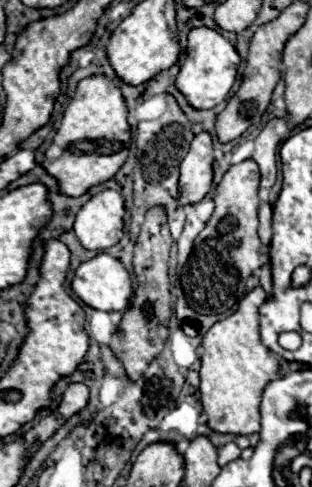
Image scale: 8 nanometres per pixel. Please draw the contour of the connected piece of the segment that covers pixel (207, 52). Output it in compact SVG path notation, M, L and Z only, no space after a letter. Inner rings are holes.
M194 28L188 34L186 58L176 76L176 88L182 92L186 102L196 110L208 110L222 104L236 80L240 56L236 48L212 28Z

